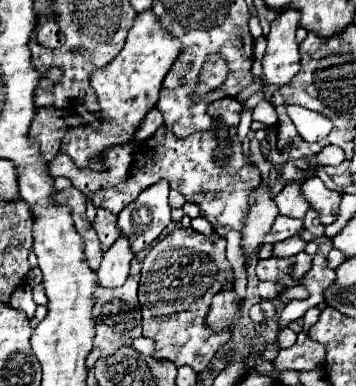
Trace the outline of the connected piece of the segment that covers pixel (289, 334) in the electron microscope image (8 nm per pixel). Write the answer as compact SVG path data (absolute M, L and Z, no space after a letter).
M287 327L287 329L283 329L283 331L277 335L277 343L279 343L279 347L281 347L281 349L291 347L295 341L297 341L297 333L295 333L295 331L291 331L289 327Z

